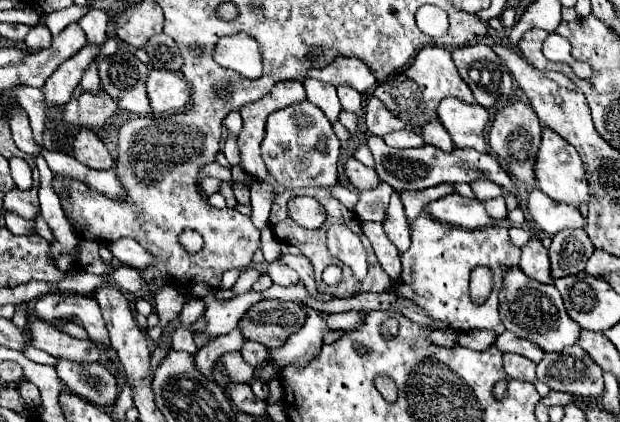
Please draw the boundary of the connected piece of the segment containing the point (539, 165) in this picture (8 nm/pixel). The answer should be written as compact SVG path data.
M543 128L541 134L541 146L535 160L535 180L537 186L553 200L573 204L573 206L587 202L589 184L585 180L585 168L581 164L579 154L575 152L575 148L571 148L571 144L567 144L561 136L555 136L555 132L551 132L549 128Z

